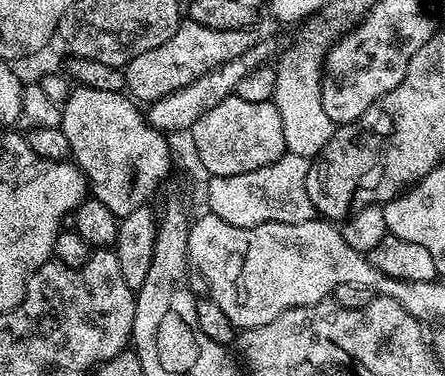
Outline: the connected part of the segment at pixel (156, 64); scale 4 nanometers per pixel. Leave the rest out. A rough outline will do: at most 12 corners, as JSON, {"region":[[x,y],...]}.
{"region":[[183,21],[126,64],[126,91],[152,104],[240,57],[250,29]]}

